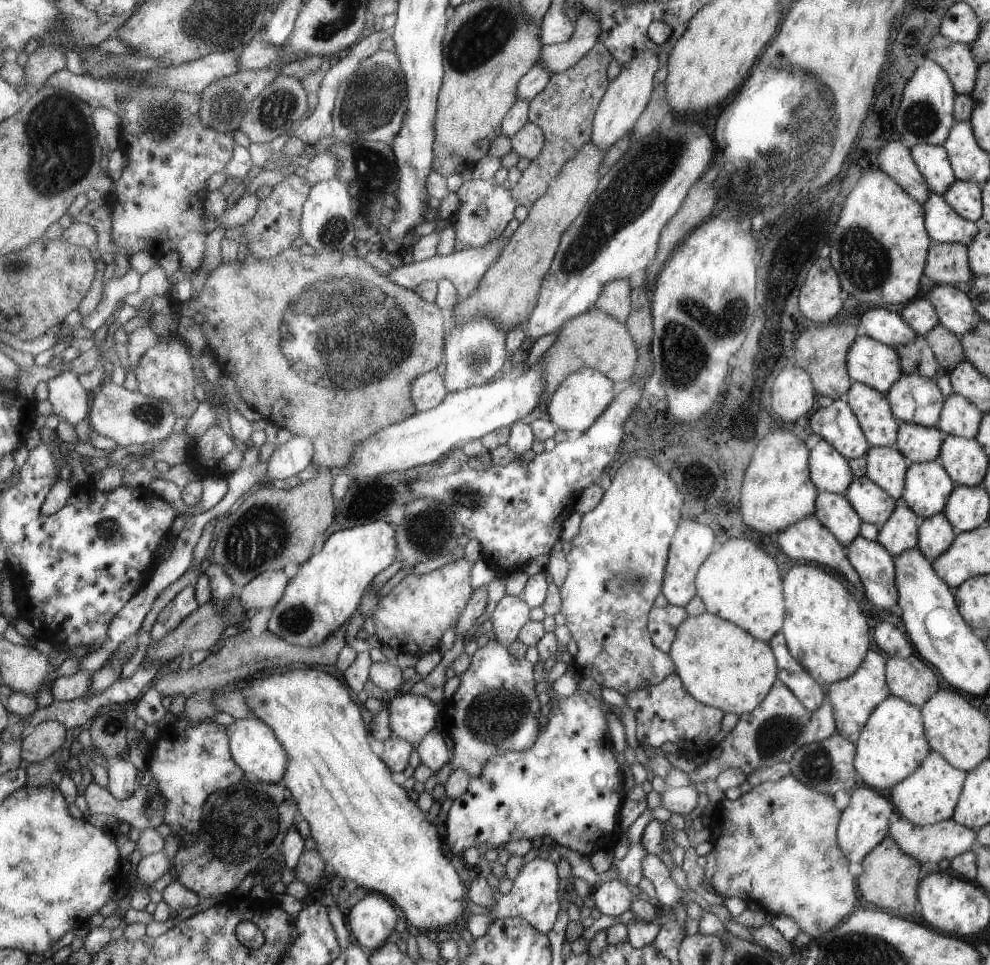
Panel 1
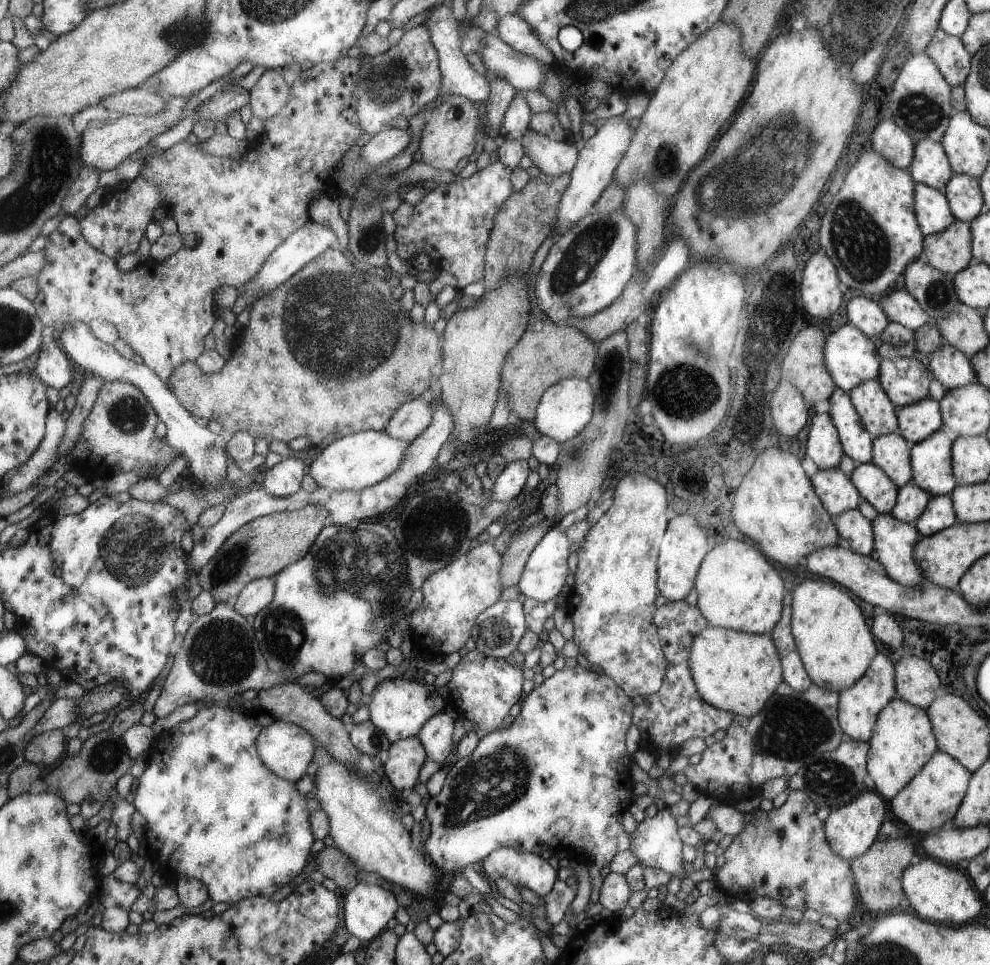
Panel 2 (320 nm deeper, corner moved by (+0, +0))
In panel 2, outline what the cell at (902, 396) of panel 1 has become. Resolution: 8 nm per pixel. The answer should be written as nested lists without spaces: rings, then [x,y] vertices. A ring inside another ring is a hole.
[[[914,357],[882,359],[877,382],[883,387],[893,406],[912,405],[928,396],[931,374]]]

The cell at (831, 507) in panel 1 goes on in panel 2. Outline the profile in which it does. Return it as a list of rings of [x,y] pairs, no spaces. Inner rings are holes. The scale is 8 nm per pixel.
[[[838,466],[831,469],[817,469],[810,478],[817,496],[831,516],[860,504],[860,493],[856,485]]]

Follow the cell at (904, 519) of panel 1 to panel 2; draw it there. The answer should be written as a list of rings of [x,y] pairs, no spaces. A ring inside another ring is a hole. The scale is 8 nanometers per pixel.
[[[909,483],[899,488],[896,496],[896,506],[891,510],[892,515],[898,520],[913,523],[931,500],[931,496],[916,483]]]

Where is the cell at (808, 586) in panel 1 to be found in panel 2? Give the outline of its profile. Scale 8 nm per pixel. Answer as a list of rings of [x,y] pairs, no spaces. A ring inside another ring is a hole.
[[[808,579],[794,588],[791,606],[790,631],[812,683],[837,692],[855,684],[878,653],[878,646],[851,596],[829,582]]]

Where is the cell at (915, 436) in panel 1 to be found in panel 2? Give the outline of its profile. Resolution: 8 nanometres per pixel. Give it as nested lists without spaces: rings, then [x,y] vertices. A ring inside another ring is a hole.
[[[927,396],[924,400],[897,409],[897,431],[909,442],[918,443],[941,428],[939,402]]]

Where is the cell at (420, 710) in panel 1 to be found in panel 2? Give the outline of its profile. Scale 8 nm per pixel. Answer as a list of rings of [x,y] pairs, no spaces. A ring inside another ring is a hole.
[[[395,676],[380,682],[366,698],[366,703],[368,719],[385,734],[390,743],[417,735],[432,714],[443,711],[443,700],[431,685]]]

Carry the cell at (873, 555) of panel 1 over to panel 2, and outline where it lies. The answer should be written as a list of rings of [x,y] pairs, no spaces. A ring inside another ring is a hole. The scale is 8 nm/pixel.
[[[858,507],[832,516],[840,542],[860,555],[869,555],[873,549],[872,523],[860,513]]]

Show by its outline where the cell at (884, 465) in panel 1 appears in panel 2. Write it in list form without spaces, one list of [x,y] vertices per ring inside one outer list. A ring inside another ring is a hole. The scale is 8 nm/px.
[[[898,431],[876,437],[872,441],[872,460],[898,488],[912,478],[909,468],[909,448],[907,441]]]

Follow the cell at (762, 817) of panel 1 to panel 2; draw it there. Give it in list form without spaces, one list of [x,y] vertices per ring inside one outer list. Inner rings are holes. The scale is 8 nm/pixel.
[[[800,790],[791,791],[779,808],[762,811],[759,808],[742,813],[744,827],[736,834],[724,850],[724,864],[713,870],[714,882],[725,898],[731,901],[742,900],[750,903],[754,898],[767,897],[780,902],[784,907],[796,908],[803,912],[813,909],[820,915],[829,914],[844,924],[845,916],[853,908],[853,886],[847,880],[849,861],[833,852],[824,834],[824,821],[815,817],[816,805]],[[787,888],[788,896],[783,897],[781,890]]]

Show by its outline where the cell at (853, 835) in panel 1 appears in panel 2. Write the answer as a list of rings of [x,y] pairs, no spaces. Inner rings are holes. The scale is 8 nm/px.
[[[864,789],[859,796],[852,801],[830,809],[830,812],[824,820],[824,834],[828,839],[833,852],[846,861],[860,857],[875,841],[875,836],[880,830],[885,816],[885,802],[875,794]]]

